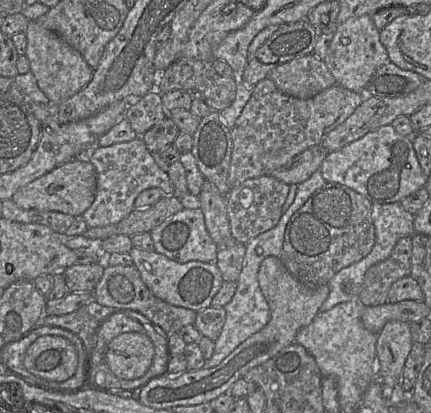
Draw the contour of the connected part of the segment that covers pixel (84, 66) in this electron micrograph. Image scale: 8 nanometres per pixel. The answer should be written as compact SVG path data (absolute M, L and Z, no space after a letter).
M29 21L25 30L27 46L25 56L29 60L30 71L40 90L51 102L62 102L83 89L91 80L93 69L83 56L55 32L36 21Z

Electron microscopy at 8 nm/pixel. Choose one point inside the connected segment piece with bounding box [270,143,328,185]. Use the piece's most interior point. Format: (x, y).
(301, 167)

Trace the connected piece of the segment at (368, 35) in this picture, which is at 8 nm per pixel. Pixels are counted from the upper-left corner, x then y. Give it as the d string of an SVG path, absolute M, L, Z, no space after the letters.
M371 15L349 18L340 24L323 59L339 85L352 92L364 92L374 73L390 62L386 48L380 41L380 30Z

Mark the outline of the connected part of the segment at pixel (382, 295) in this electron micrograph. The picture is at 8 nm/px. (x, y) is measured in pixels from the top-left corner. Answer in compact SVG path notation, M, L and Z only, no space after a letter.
M402 237L387 259L367 270L358 294L364 306L377 306L387 302L391 285L411 273L411 254L411 237Z

